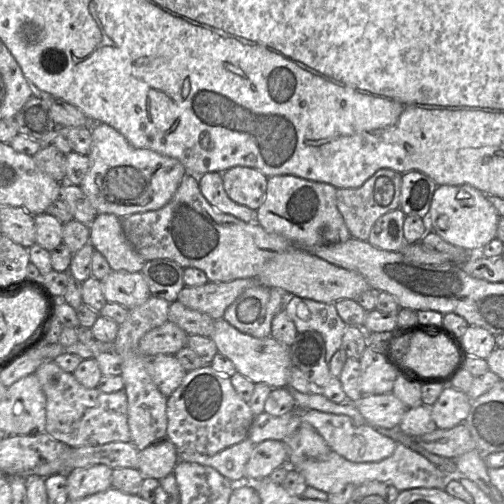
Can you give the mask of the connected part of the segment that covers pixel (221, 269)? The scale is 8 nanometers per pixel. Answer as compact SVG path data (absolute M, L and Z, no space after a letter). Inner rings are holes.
M187 172L173 197L162 208L121 219L125 237L145 261L169 259L182 268L202 270L209 281L230 282L257 277L270 258L289 248L300 247L281 235L266 231L257 222L245 222L215 209L202 195L198 177Z

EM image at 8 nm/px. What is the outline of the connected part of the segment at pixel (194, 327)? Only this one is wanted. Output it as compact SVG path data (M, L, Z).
M179 301L170 303L168 321L175 323L188 335L211 336L215 320L205 313L190 309Z

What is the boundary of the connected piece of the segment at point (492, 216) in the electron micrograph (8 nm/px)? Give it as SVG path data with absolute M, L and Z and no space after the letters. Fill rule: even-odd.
M471 185L438 186L434 192L426 220L429 230L448 243L470 253L478 253L497 237L500 215L486 195Z

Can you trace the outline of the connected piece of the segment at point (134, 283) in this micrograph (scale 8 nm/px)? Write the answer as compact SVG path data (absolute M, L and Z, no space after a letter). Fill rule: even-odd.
M112 270L100 281L106 301L120 304L128 310L143 304L151 296L141 272Z

